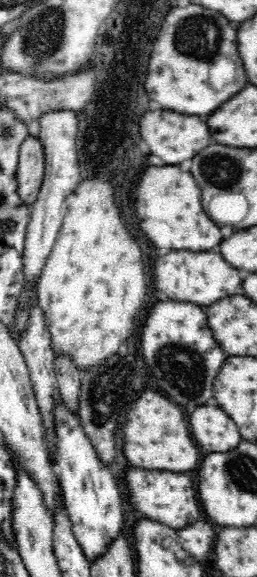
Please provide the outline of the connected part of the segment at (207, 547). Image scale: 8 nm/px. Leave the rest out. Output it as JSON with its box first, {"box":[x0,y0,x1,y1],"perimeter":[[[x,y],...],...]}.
{"box":[179,521,217,559],"perimeter":[[[197,521],[185,529],[179,529],[179,543],[197,559],[205,559],[215,545],[217,531],[207,521]]]}

